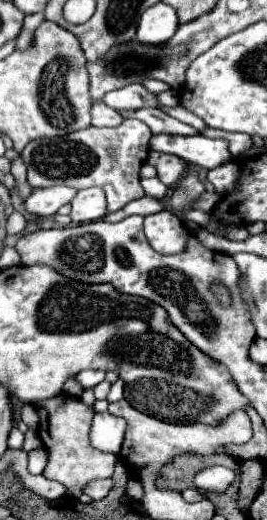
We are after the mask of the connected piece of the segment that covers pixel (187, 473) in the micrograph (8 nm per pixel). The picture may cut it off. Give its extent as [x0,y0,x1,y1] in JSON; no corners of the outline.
[157,455,237,491]

